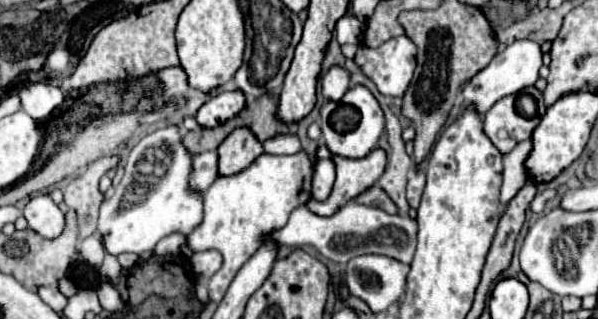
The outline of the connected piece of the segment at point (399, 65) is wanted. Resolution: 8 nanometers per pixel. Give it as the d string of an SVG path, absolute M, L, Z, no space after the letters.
M401 35L393 37L377 49L359 47L355 63L377 85L381 95L403 97L415 71L415 43Z

